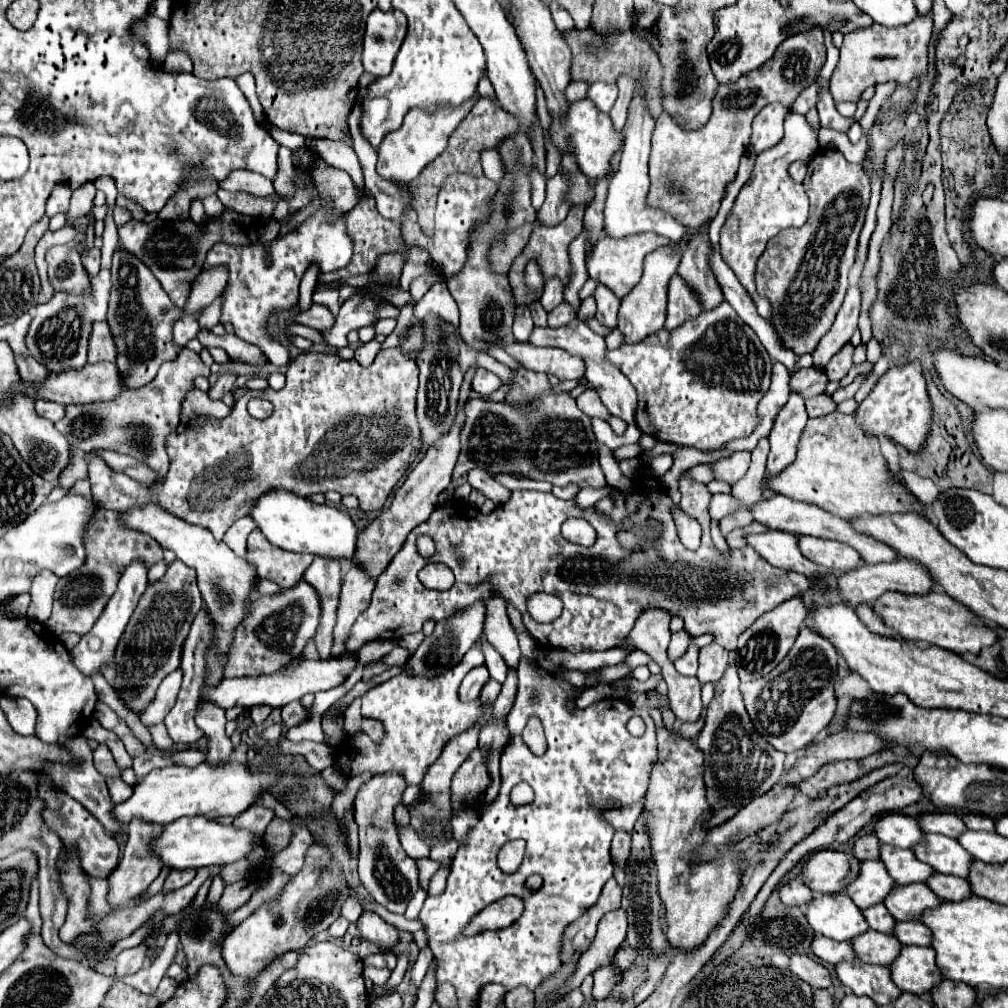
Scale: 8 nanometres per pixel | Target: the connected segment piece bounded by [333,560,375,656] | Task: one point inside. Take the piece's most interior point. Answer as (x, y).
(357, 588)

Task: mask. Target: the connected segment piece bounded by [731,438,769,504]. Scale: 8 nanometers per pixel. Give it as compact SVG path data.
M761 438L751 454L753 454L751 468L731 490L731 494L743 500L743 504L755 504L755 500L763 498L763 476L765 476L765 462L769 454L769 438Z

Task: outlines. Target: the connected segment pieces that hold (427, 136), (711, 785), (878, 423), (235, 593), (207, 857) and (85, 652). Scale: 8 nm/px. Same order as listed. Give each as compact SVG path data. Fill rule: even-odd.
M475 100L463 102L459 108L439 108L435 116L427 116L422 108L413 108L405 116L403 126L395 132L389 132L383 138L383 144L379 146L379 162L377 162L377 174L385 180L397 180L397 182L411 182L419 176L419 172L431 164L445 148L449 134L457 128L457 124L467 116L469 108L473 108Z
M729 664L723 678L715 684L715 694L707 706L705 726L697 736L697 746L705 752L705 784L711 810L715 812L711 822L707 822L711 826L719 826L733 818L753 798L765 794L773 784L777 784L783 774L785 754L767 744L753 726L743 704L735 664Z
M911 360L889 368L869 392L869 396L853 412L861 430L869 436L885 436L905 446L911 454L921 454L933 426L933 404L919 360Z
M147 502L145 506L129 508L125 512L119 512L119 524L123 524L129 530L137 530L143 534L149 534L155 538L163 548L175 552L175 556L185 562L187 566L193 566L197 570L197 582L199 590L203 594L205 606L211 612L211 618L215 622L215 640L217 640L217 664L211 666L209 678L205 684L217 684L223 676L223 652L227 652L231 644L231 634L235 630L235 624L243 620L243 604L247 596L253 592L253 580L255 580L255 568L247 564L243 558L237 558L231 548L223 542L215 542L211 532L203 526L189 524L177 516L171 516L165 508L161 508L155 502Z
M203 816L179 818L163 826L163 832L149 842L149 850L161 856L163 864L171 870L203 868L217 864L231 864L245 858L253 848L253 836L245 830L235 830L233 826L221 826L215 820L203 820Z
M135 560L127 566L127 570L123 572L121 580L119 580L119 588L117 592L111 596L111 600L107 602L107 608L103 610L103 614L99 616L99 620L95 622L95 626L91 628L91 632L87 632L81 642L71 650L71 660L73 664L85 674L85 676L91 676L91 674L97 674L101 672L101 666L109 666L113 664L115 660L115 650L117 650L117 644L121 640L121 634L133 614L133 610L137 608L137 602L139 598L143 596L147 588L147 568L141 560Z

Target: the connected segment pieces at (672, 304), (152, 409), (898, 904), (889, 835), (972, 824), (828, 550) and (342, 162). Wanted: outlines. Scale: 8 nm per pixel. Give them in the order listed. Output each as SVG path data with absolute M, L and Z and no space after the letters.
M675 274L669 282L669 304L667 304L665 328L677 328L679 324L683 324L683 320L691 320L699 312L703 312L703 308L697 292L679 274Z
M183 348L175 360L165 362L159 368L157 376L149 384L137 390L127 390L111 402L67 406L67 416L55 426L69 440L71 446L79 448L85 454L91 452L93 448L95 450L105 448L105 450L129 454L135 460L147 464L151 470L155 470L163 478L169 470L169 456L165 452L165 440L179 426L181 402L195 388L193 380L197 376L209 378L211 370L209 366L201 362L197 352Z
M927 884L897 886L883 902L895 920L921 920L921 914L939 906L943 900Z
M889 814L879 818L879 822L875 824L875 836L883 844L891 844L897 848L915 848L923 840L925 832L915 818L903 814Z
M967 814L963 816L963 822L967 824L969 830L985 830L985 832L995 832L995 820L981 816L981 814Z
M797 536L799 550L805 558L819 564L823 570L831 572L847 572L861 564L861 556L855 552L855 548L849 548L843 542L827 540L827 538L815 538L815 536Z
M312 139L308 148L328 165L349 172L351 178L355 178L355 184L363 188L363 172L349 140Z

